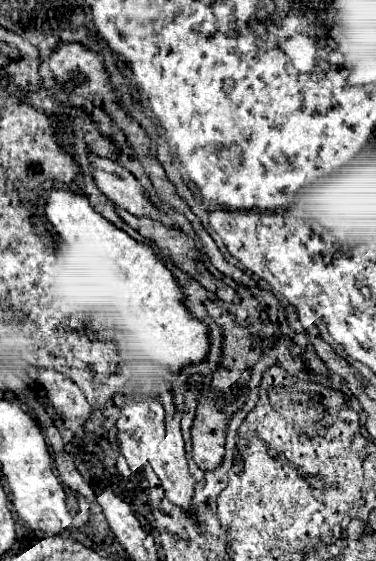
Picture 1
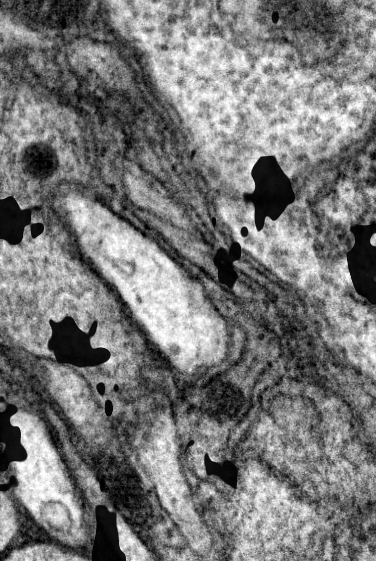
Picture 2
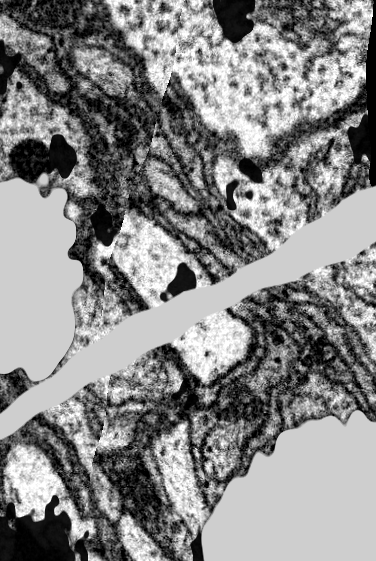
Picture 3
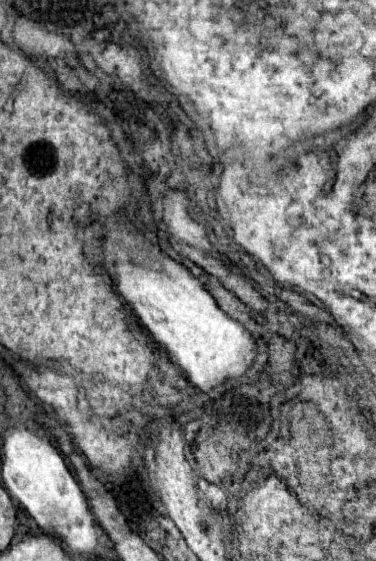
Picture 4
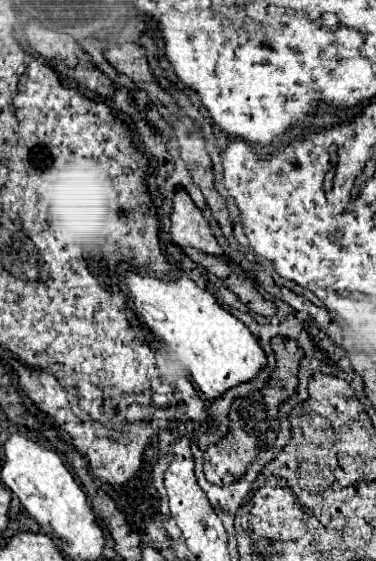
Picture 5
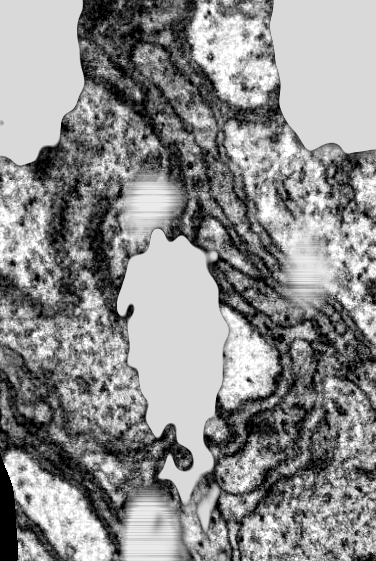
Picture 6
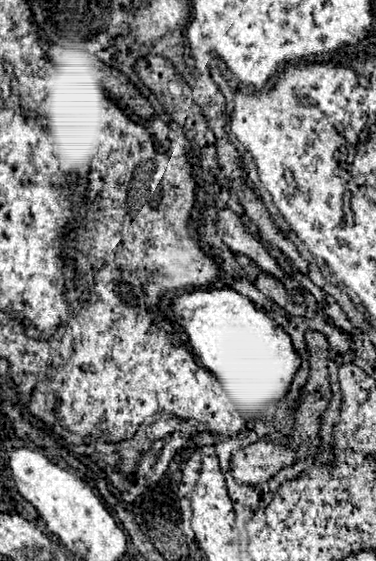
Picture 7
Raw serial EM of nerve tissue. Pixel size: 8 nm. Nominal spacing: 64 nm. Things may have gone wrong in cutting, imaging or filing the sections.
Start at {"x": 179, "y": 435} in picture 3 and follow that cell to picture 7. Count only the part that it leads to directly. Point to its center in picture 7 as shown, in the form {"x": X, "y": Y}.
{"x": 213, "y": 519}

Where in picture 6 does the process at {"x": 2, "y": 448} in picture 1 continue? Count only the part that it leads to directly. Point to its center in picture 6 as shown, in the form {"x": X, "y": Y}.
{"x": 59, "y": 508}

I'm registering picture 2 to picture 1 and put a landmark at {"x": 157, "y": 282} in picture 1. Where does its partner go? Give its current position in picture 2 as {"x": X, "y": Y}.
{"x": 164, "y": 275}

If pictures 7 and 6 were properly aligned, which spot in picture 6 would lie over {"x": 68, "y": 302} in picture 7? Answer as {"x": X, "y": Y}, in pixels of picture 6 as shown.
{"x": 75, "y": 290}

